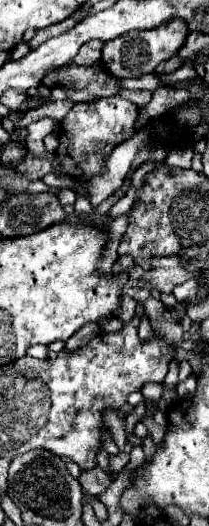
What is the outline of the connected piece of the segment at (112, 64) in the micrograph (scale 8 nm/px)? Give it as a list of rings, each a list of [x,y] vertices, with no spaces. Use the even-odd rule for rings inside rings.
[[[172,19],[170,23],[164,23],[164,25],[150,29],[150,31],[130,31],[126,35],[112,39],[112,41],[106,41],[102,47],[100,61],[102,61],[104,69],[118,79],[142,77],[144,73],[154,73],[154,69],[162,61],[176,55],[178,49],[184,45],[186,35],[188,35],[188,27],[186,27],[186,23],[182,23],[182,19]]]

